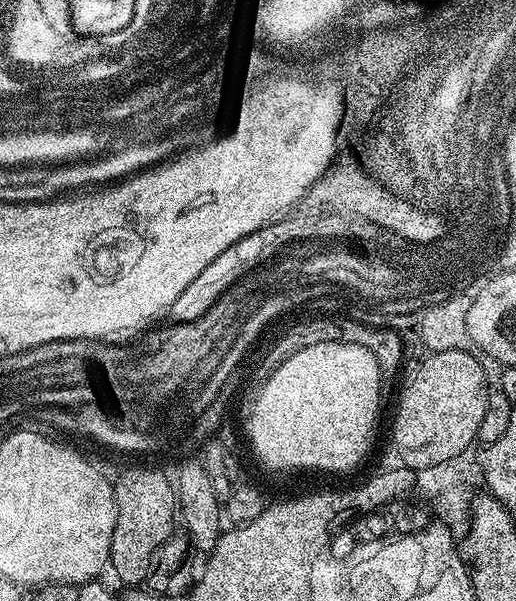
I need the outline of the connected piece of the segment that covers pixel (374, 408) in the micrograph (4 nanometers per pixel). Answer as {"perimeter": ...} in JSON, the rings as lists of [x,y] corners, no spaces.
{"perimeter":[[[325,340],[320,346],[308,348],[308,352],[295,356],[294,360],[289,360],[288,364],[277,372],[275,379],[268,384],[268,388],[261,396],[260,404],[257,404],[256,414],[252,420],[252,436],[255,436],[256,448],[259,449],[260,456],[269,464],[303,464],[307,470],[317,468],[320,472],[344,472],[347,468],[354,467],[371,450],[372,439],[376,436],[376,419],[380,416],[380,384],[382,385],[382,377],[378,370],[378,362],[369,348],[357,344],[344,344],[341,340]]]}

